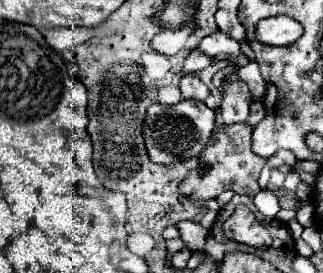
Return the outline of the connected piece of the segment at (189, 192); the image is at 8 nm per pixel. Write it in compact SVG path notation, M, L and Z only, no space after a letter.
M247 122L233 124L233 126L219 126L209 142L209 146L201 152L201 166L197 170L191 170L185 182L181 184L181 194L189 196L191 200L209 200L219 196L223 190L233 190L237 194L255 198L255 194L261 192L257 180L261 174L261 168L265 166L265 158L257 158L251 150L251 132L253 128Z

